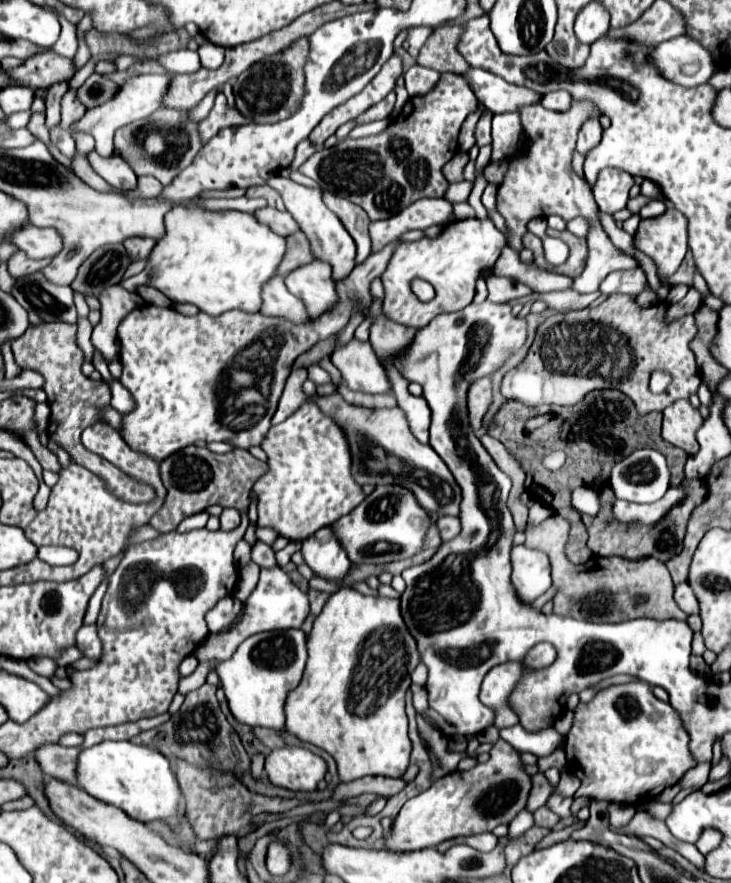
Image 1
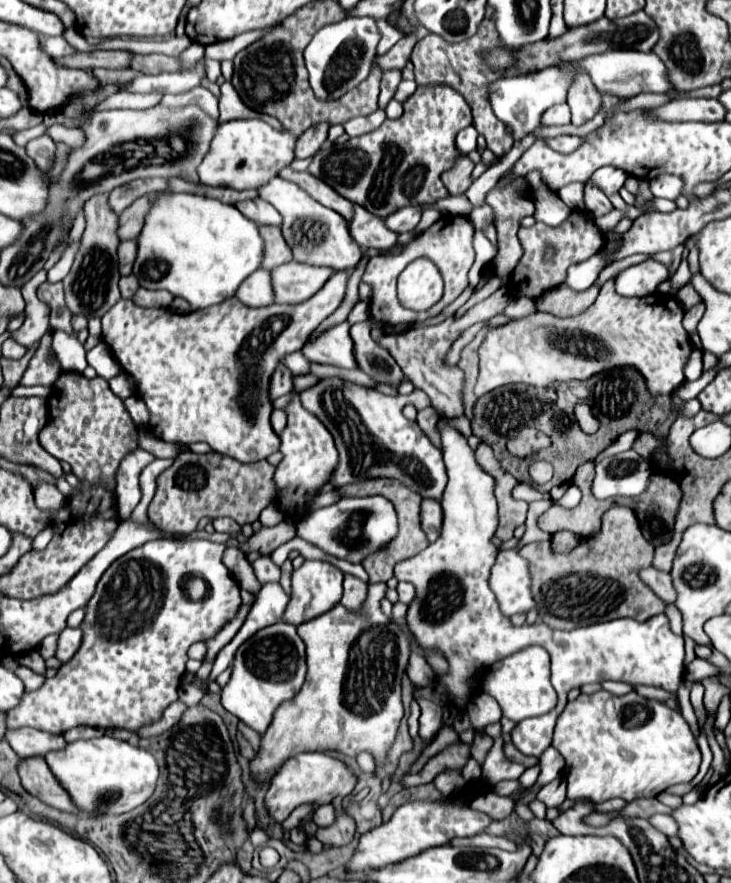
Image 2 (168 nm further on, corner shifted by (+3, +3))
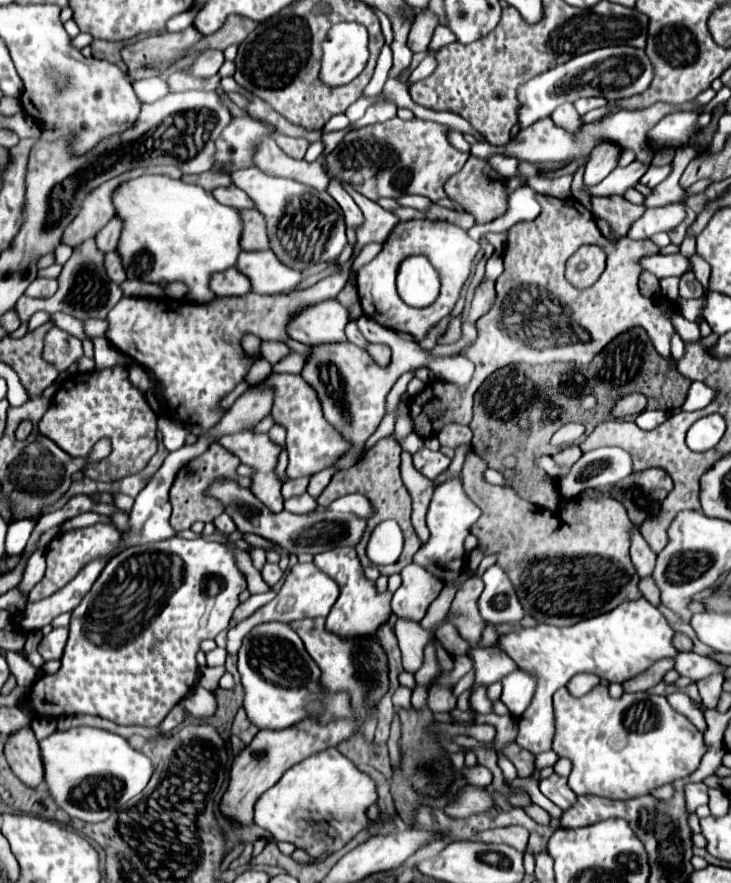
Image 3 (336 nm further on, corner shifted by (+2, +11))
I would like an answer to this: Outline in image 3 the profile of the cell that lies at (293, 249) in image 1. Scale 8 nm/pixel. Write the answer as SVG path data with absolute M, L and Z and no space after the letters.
M244 209L242 211L242 249L246 251L260 251L268 249L268 237L266 237L266 223L264 217L258 215L256 209Z

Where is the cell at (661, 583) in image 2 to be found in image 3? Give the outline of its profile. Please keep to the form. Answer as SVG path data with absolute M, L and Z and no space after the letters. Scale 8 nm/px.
M634 525L634 529L630 531L630 557L632 557L632 563L638 571L640 577L648 577L652 575L652 569L654 569L654 563L656 563L656 553L648 547L648 543L644 541L644 537L640 535L638 527Z

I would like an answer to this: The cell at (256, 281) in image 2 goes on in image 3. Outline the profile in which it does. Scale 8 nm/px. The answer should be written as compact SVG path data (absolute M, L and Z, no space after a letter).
M230 267L230 271L220 271L218 275L214 275L214 279L210 279L210 289L214 291L214 295L246 295L250 293L250 281L236 271L234 267Z

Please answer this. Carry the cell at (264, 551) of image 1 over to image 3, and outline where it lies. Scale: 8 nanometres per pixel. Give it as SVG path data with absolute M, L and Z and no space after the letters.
M266 563L264 565L264 569L262 569L262 579L272 587L272 585L276 585L278 581L280 581L280 577L282 577L284 573L280 571L280 567L278 565L270 565L270 563Z

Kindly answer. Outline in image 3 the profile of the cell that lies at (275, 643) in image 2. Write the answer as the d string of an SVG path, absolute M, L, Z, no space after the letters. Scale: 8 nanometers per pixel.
M262 623L246 635L238 651L238 671L244 687L244 709L254 725L260 729L286 729L308 717L308 703L320 701L320 723L332 723L334 719L354 719L350 707L350 695L326 693L320 683L320 667L306 653L300 637L286 623Z

